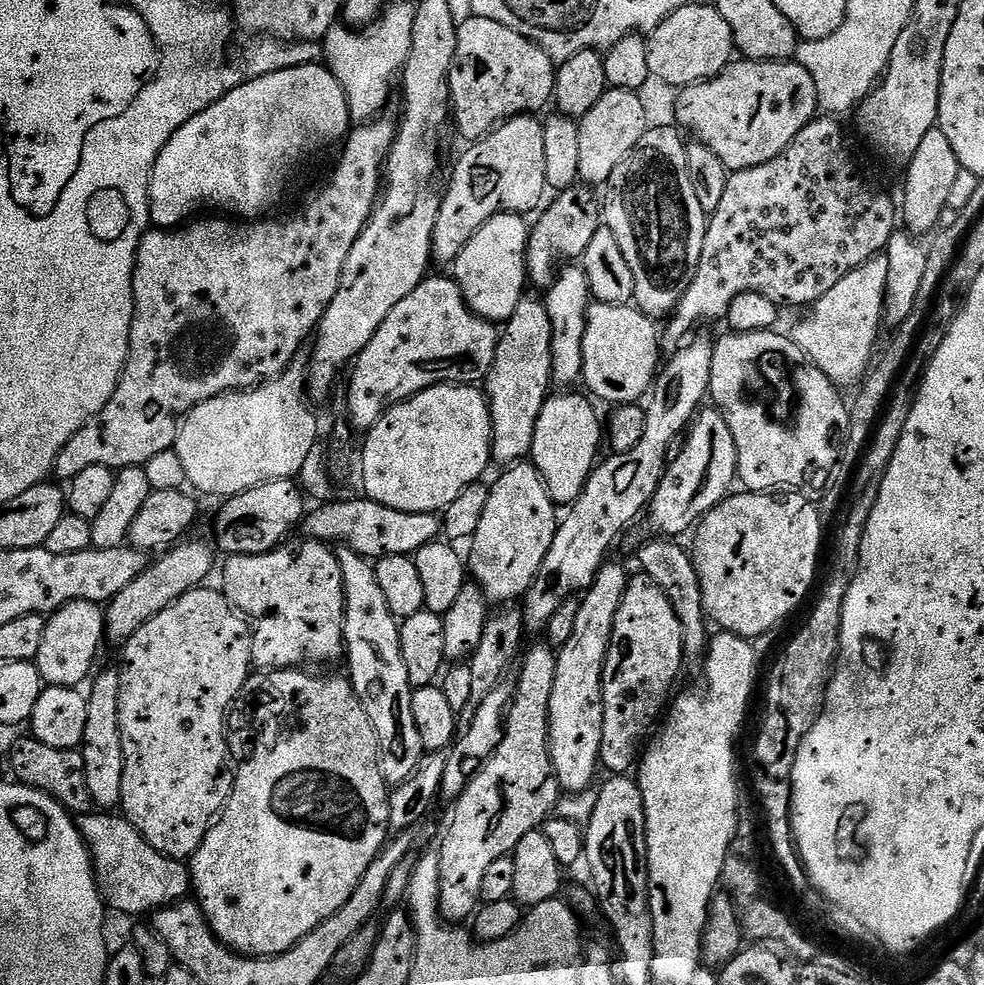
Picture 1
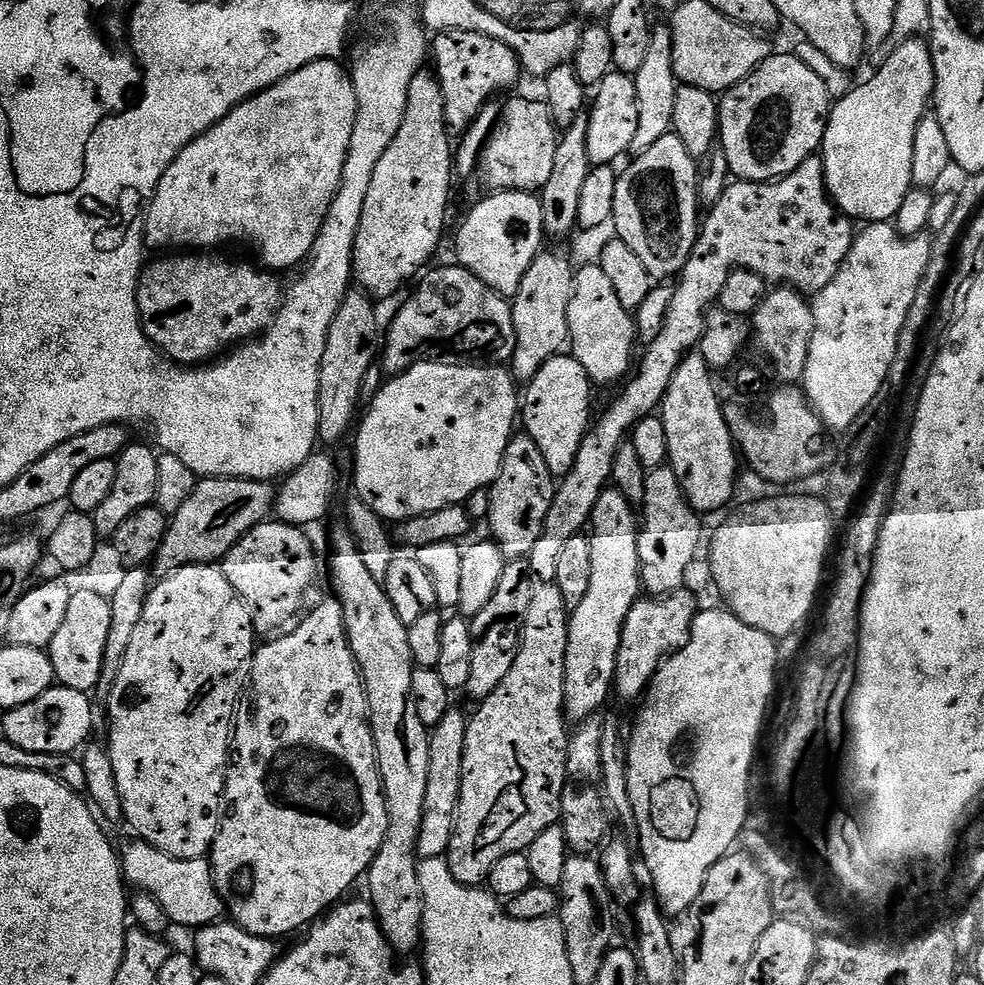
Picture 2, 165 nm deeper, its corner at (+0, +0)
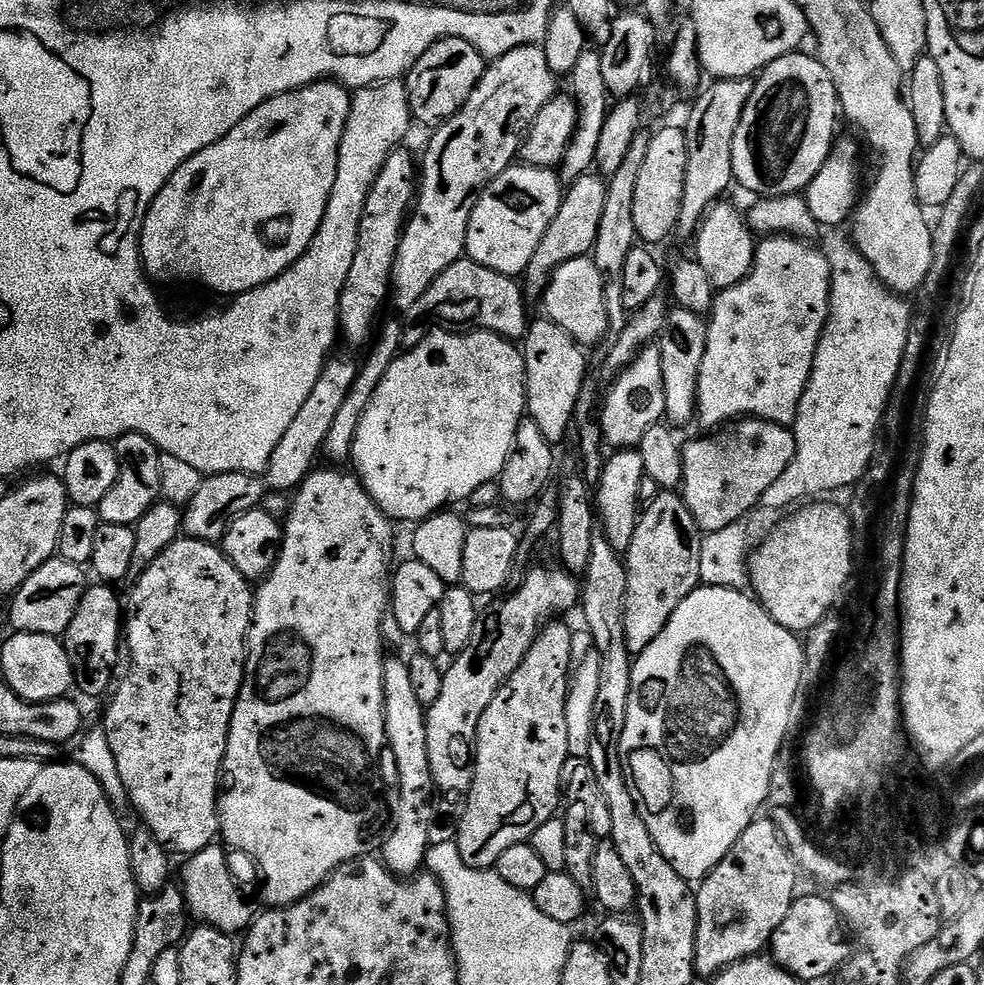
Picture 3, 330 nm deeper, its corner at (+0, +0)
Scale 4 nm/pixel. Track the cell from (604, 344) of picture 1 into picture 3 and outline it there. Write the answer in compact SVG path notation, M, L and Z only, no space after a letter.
M591 255L579 256L554 270L543 289L544 308L547 319L553 320L566 334L576 339L577 344L589 346L596 344L604 335L609 335L604 275L598 270Z

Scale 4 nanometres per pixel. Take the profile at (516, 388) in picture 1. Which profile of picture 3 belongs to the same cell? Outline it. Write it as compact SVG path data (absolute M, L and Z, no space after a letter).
M600 174L578 178L565 191L564 199L558 206L558 214L554 214L554 222L546 226L546 234L542 234L542 242L538 242L538 250L534 250L534 258L530 258L530 266L523 274L522 280L529 293L539 293L552 272L558 270L558 266L591 253L598 238L598 222L602 222L602 210L606 207L607 193L605 177Z

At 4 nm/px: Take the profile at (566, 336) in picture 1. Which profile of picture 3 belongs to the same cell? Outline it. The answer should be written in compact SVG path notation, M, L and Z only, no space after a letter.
M592 46L585 47L584 52L578 54L578 63L574 65L574 70L568 73L566 83L572 87L570 95L578 106L578 126L570 138L570 146L566 146L566 154L558 166L558 175L565 185L570 186L596 168L598 141L602 138L602 126L606 126L610 111L610 97L606 82L603 81L600 52L592 49Z

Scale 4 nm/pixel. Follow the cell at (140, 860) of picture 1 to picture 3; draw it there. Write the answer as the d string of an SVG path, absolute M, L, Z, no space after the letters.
M213 842L210 847L195 852L190 857L185 863L188 865L184 868L184 884L182 883L184 903L187 904L193 921L210 928L217 928L219 932L244 934L253 922L254 911L252 912L251 906L244 901L244 896L240 893L231 870L228 869L227 854L229 855L219 843Z

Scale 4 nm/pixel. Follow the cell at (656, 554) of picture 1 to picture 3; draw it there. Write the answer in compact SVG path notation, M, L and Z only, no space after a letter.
M649 346L641 350L636 358L607 389L598 412L600 434L605 445L612 450L639 449L642 438L650 426L665 419L666 394L662 378L662 354L659 347Z

